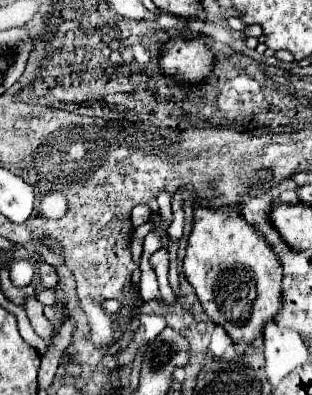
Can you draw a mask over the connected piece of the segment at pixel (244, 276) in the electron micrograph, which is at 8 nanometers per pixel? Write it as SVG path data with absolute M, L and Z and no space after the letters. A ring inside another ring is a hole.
M193 204L193 228L187 238L183 274L195 288L207 316L221 324L235 344L241 338L253 344L263 334L265 324L277 316L283 278L279 258L253 224L231 206L211 210Z

